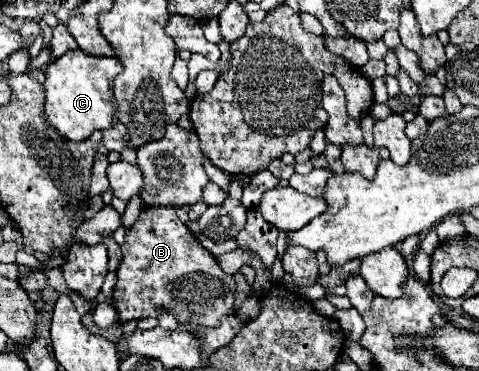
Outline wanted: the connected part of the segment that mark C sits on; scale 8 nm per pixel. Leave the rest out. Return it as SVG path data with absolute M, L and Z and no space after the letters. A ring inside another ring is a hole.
M70 50L56 58L44 70L44 118L64 138L82 142L92 136L94 130L108 130L118 122L118 106L114 100L112 84L122 72L118 58L92 58L80 50Z

